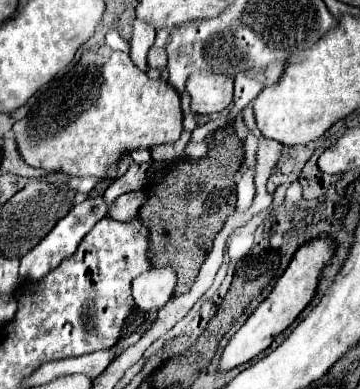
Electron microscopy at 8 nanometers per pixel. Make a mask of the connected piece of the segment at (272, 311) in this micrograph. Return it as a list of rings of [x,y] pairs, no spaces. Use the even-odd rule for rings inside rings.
[[[313,239],[313,241],[305,243],[295,253],[287,271],[281,275],[277,285],[273,287],[271,295],[253,311],[253,315],[245,321],[245,325],[229,339],[229,343],[221,355],[221,361],[219,361],[219,373],[227,373],[227,371],[251,361],[259,353],[263,353],[273,343],[273,339],[297,319],[297,315],[311,301],[315,287],[317,287],[317,281],[319,281],[319,275],[321,275],[321,269],[329,263],[333,249],[335,249],[335,245],[331,239]]]

